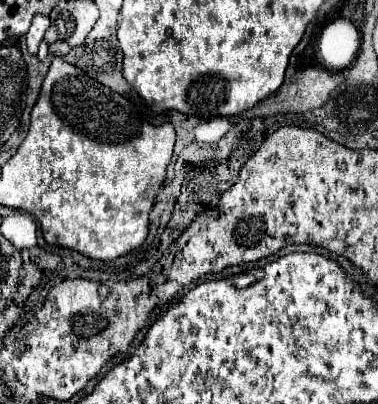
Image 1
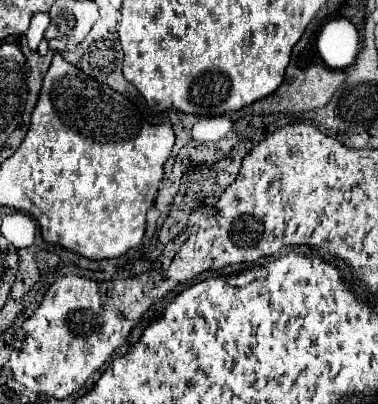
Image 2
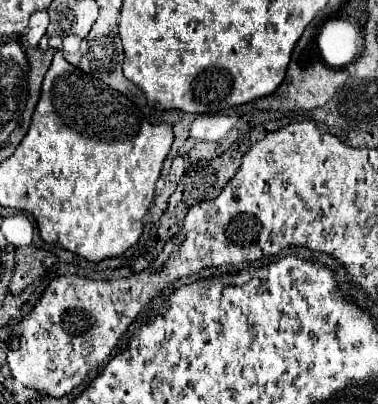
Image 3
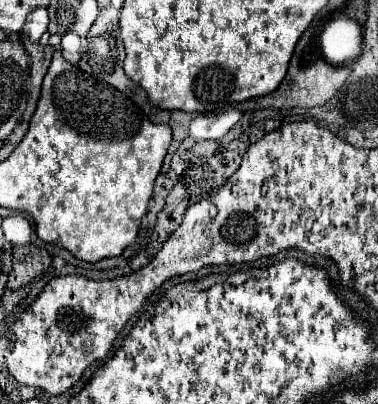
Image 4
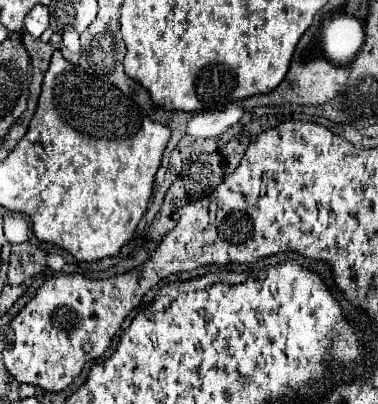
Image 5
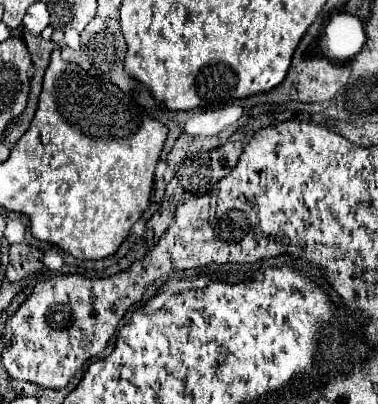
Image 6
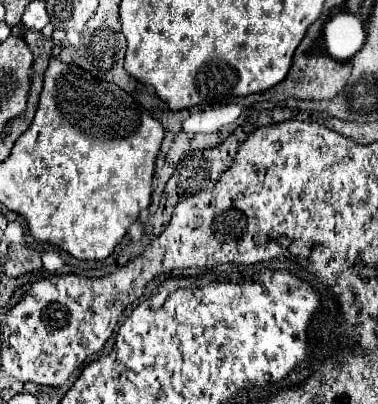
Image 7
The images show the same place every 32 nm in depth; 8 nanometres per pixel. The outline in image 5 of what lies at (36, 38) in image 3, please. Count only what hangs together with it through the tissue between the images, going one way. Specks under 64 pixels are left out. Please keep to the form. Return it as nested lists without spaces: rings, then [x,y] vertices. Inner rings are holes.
[[[36,4],[24,18],[24,28],[32,38],[40,38],[40,34],[48,28],[48,8],[44,4]]]

